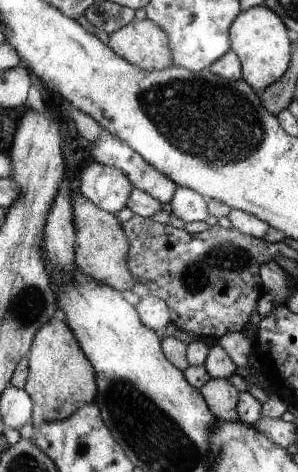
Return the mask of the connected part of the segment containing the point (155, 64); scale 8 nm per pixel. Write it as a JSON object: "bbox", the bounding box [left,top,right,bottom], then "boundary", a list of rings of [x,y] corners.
{"bbox":[107,18,174,71],"boundary":[[[136,18],[109,37],[107,46],[140,69],[160,71],[174,66],[170,36],[150,20]]]}

